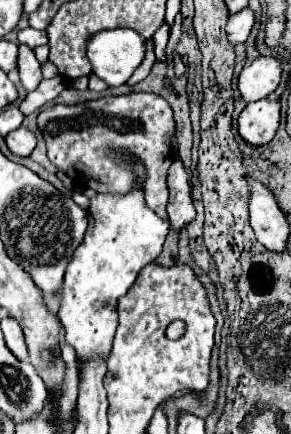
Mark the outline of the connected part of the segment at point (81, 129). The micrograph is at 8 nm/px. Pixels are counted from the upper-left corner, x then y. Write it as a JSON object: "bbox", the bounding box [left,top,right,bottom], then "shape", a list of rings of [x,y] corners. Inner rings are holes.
{"bbox":[37,92,175,218],"shape":[[[133,92],[129,96],[105,96],[75,106],[55,104],[39,114],[37,124],[47,142],[49,160],[81,188],[93,188],[103,194],[127,194],[139,184],[137,174],[107,156],[107,148],[119,148],[141,160],[145,168],[145,182],[141,186],[145,202],[161,218],[167,218],[167,170],[173,164],[169,136],[175,130],[175,122],[165,98],[155,92]]]}

